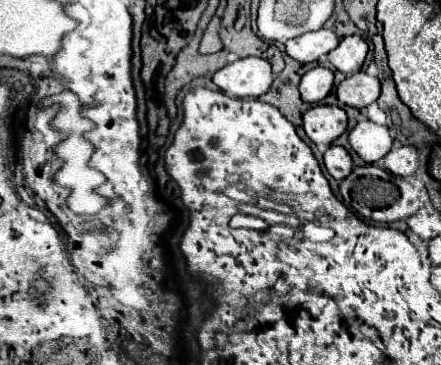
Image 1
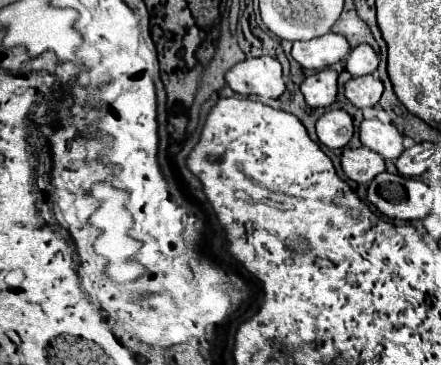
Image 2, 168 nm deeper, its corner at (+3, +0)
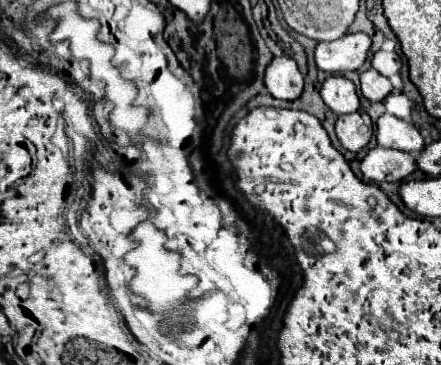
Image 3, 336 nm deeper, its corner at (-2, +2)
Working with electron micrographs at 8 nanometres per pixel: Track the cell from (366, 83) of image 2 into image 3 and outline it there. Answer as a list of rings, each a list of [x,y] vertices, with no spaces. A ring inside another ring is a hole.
[[[367,69],[361,73],[361,93],[365,99],[369,101],[383,101],[391,91],[393,91],[393,85],[387,77],[379,75],[377,71],[373,69]]]

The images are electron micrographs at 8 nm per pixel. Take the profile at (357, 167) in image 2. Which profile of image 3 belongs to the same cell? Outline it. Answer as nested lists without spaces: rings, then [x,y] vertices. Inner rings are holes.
[[[375,147],[367,151],[367,155],[361,159],[359,169],[369,181],[401,183],[409,173],[415,171],[415,157],[405,151]]]

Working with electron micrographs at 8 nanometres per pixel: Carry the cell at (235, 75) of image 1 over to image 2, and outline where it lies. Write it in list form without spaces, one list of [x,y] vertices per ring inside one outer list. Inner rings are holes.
[[[248,57],[226,73],[226,81],[240,95],[278,99],[286,91],[282,65],[274,57]]]

